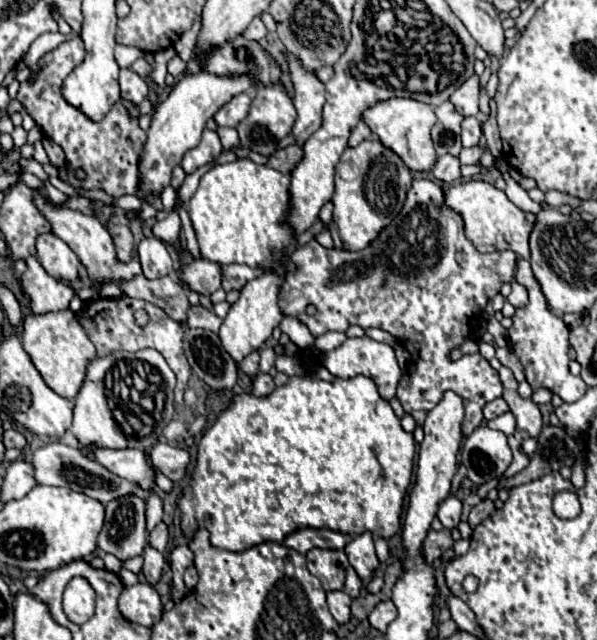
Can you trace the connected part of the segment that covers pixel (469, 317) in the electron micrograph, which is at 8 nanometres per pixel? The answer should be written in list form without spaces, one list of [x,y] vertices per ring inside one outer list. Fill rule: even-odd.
[[[414,180],[408,198],[404,202],[402,212],[394,218],[394,222],[380,232],[380,236],[360,252],[348,252],[338,248],[324,248],[316,240],[310,240],[304,246],[298,246],[290,252],[286,264],[278,268],[270,268],[268,272],[276,272],[282,276],[282,286],[278,292],[278,306],[284,316],[294,316],[302,324],[308,326],[312,336],[320,336],[328,330],[346,332],[350,326],[360,328],[382,328],[390,332],[408,352],[410,352],[410,366],[398,382],[398,398],[402,402],[404,412],[416,418],[416,424],[424,424],[426,414],[440,402],[446,390],[454,390],[464,400],[464,436],[468,436],[474,428],[480,426],[484,420],[482,408],[486,402],[502,396],[502,382],[498,372],[488,364],[486,358],[480,354],[462,356],[456,362],[448,360],[452,348],[460,346],[476,326],[478,314],[484,312],[490,298],[500,292],[504,282],[512,282],[516,272],[518,256],[510,250],[480,254],[464,236],[462,218],[446,208],[444,204],[444,190],[430,182],[430,180]],[[314,304],[318,312],[314,316],[306,316],[304,308]]]

